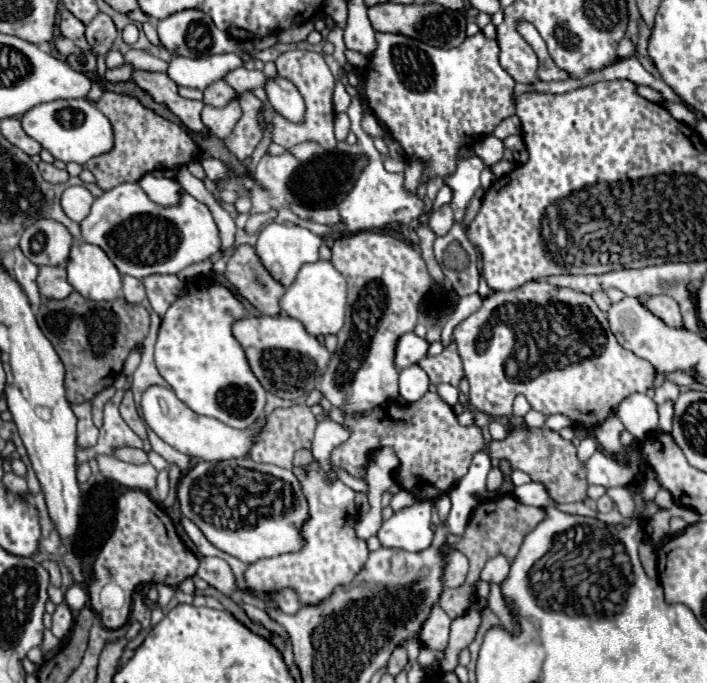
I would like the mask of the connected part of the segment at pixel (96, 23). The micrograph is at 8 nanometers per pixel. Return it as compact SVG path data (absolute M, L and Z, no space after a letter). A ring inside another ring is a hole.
M96 14L94 20L86 26L86 40L88 44L100 54L106 56L106 52L112 48L112 42L116 38L116 26L106 14Z

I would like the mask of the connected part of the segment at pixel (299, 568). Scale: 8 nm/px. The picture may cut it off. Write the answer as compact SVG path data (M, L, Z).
M312 462L308 468L294 468L294 474L298 476L310 504L310 520L302 528L306 546L296 554L262 558L250 564L246 570L246 584L256 590L278 590L290 586L296 588L302 604L316 604L328 598L338 584L352 582L356 572L366 562L366 542L354 536L358 510L354 504L356 492L352 488L340 480L326 484L316 462Z

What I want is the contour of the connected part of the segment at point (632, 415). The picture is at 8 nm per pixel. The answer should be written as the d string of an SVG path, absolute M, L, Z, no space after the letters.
M632 394L620 404L618 418L624 428L638 438L638 442L644 442L658 426L656 402L646 394Z

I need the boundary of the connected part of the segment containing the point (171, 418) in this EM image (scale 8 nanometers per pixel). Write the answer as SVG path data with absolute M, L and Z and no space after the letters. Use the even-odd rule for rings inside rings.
M148 386L142 394L142 402L140 402L142 414L146 424L172 448L184 452L190 458L200 458L200 460L228 460L228 458L242 458L248 450L250 444L254 442L254 438L258 436L262 422L256 422L254 426L246 428L246 430L236 430L230 428L226 424L222 424L220 420L208 418L208 416L200 416L196 412L192 412L182 400L178 400L178 396L170 390L170 388L162 388L162 386Z

